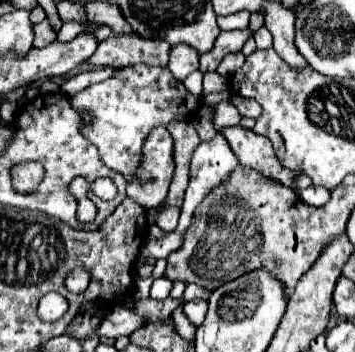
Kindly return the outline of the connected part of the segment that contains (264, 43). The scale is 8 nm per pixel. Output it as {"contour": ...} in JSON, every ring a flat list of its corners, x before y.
{"contour":[[264,26,254,34,254,40,256,40,256,48,260,48,260,50,272,48,272,34]]}

